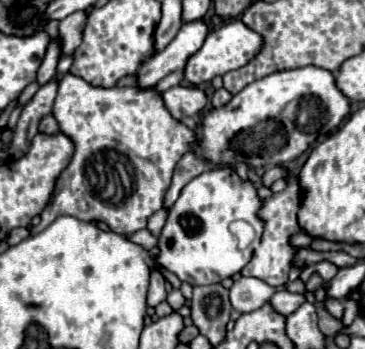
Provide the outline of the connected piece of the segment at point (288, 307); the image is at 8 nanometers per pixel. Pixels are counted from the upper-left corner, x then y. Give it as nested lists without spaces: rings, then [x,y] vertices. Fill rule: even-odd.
[[[278,289],[278,291],[274,293],[274,297],[270,299],[272,307],[276,307],[276,311],[280,311],[282,315],[292,315],[304,301],[306,301],[304,295],[288,293],[288,291],[284,291],[284,289]]]

